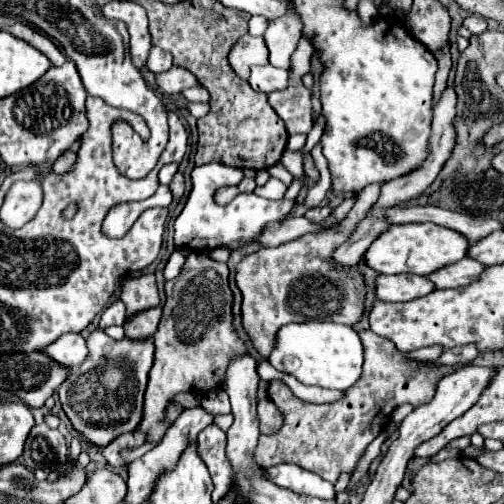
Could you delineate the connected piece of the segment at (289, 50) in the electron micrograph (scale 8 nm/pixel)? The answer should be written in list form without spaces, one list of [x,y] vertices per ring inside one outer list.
[[[275,19],[269,23],[263,39],[269,49],[269,63],[281,69],[291,69],[291,55],[299,43],[299,23],[297,19]]]

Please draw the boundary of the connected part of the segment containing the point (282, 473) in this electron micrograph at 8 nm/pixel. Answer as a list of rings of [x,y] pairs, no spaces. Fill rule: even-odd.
[[[281,463],[267,469],[267,479],[283,489],[289,489],[299,495],[319,497],[319,499],[335,499],[333,483],[325,481],[323,477],[301,469],[295,463]]]

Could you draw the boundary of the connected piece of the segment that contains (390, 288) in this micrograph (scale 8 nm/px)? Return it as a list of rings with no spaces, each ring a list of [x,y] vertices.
[[[377,275],[375,279],[375,295],[381,301],[411,301],[433,289],[433,283],[419,275]]]

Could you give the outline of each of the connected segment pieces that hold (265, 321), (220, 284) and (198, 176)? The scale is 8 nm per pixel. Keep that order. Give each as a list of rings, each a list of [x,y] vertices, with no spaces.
[[[373,183],[361,191],[359,199],[355,201],[341,227],[337,227],[337,231],[309,233],[279,247],[259,249],[239,261],[235,281],[243,295],[241,323],[261,357],[269,357],[273,349],[273,337],[277,335],[279,327],[287,323],[331,321],[353,325],[361,319],[365,301],[363,277],[357,267],[337,267],[337,263],[331,259],[331,253],[353,233],[353,227],[367,215],[371,203],[379,199],[381,185],[383,183]]]
[[[195,251],[187,257],[177,279],[165,283],[167,301],[163,305],[163,319],[155,339],[155,363],[149,373],[145,391],[145,419],[141,431],[149,433],[149,441],[159,441],[167,429],[163,423],[169,399],[181,391],[207,393],[221,387],[227,361],[233,355],[245,353],[243,341],[233,331],[227,263],[213,261],[209,251]]]
[[[207,163],[201,167],[195,167],[191,173],[191,193],[189,199],[175,219],[175,245],[185,245],[191,249],[215,249],[215,247],[229,247],[235,241],[247,241],[251,243],[263,229],[263,225],[271,221],[281,221],[291,211],[295,201],[279,199],[269,201],[263,197],[257,197],[255,193],[239,193],[229,205],[215,205],[213,193],[217,187],[235,186],[244,177],[243,171],[223,163]]]

